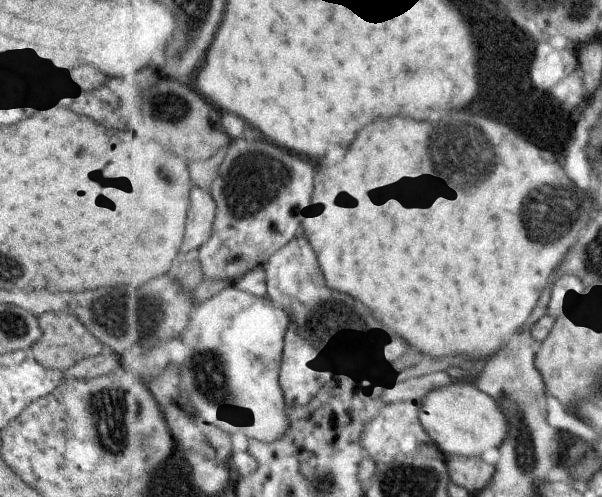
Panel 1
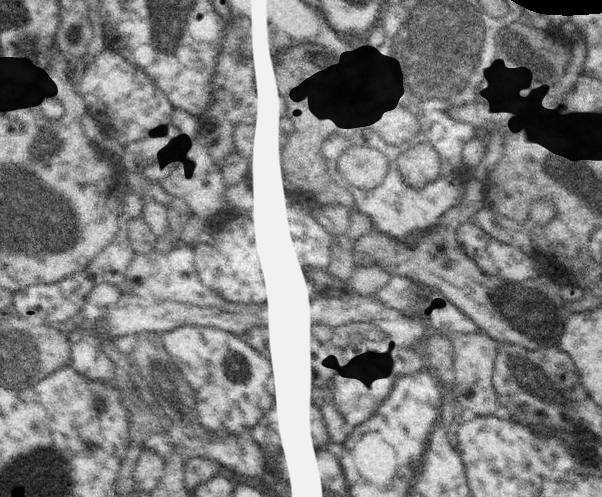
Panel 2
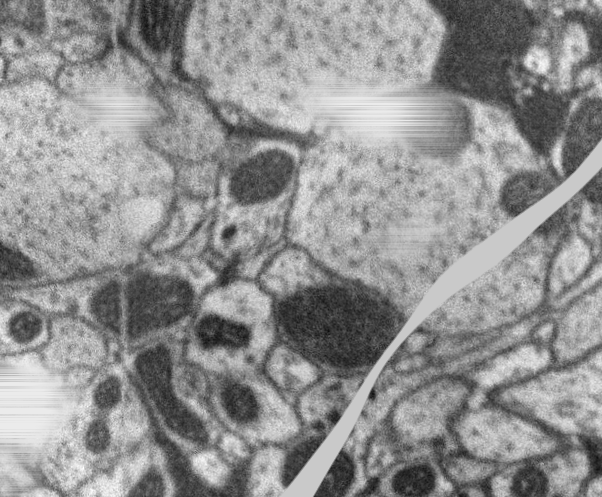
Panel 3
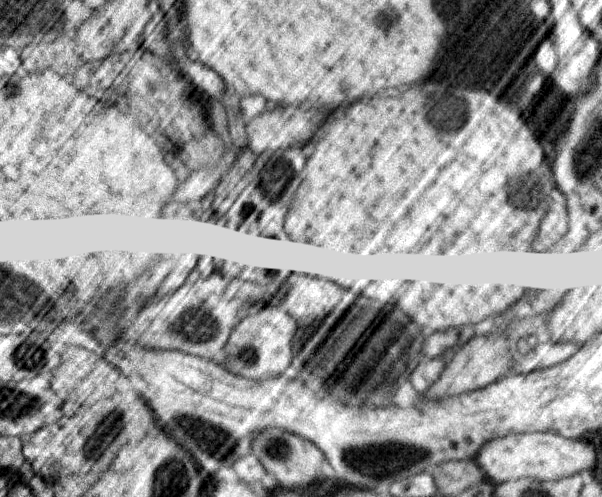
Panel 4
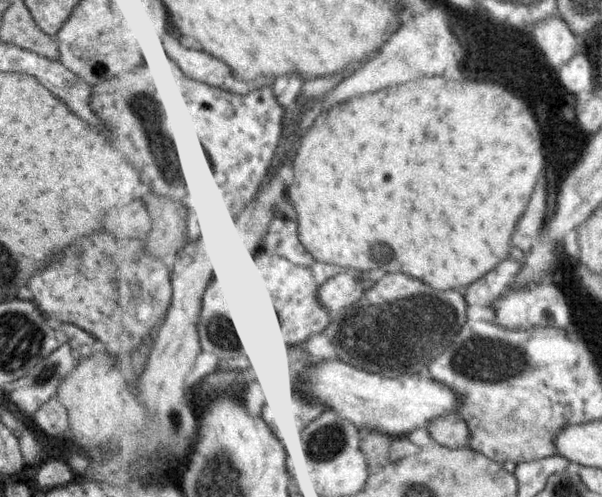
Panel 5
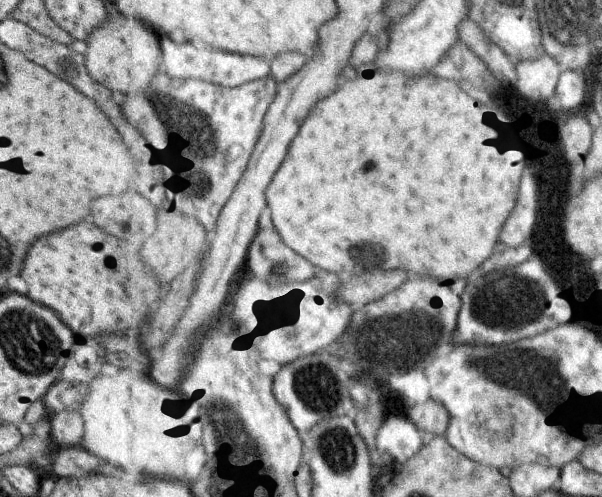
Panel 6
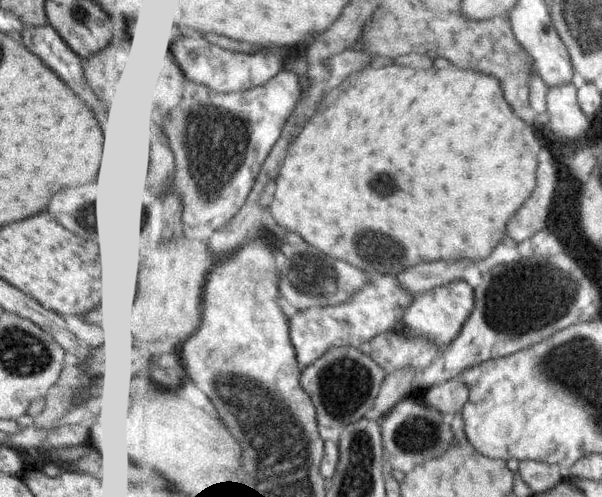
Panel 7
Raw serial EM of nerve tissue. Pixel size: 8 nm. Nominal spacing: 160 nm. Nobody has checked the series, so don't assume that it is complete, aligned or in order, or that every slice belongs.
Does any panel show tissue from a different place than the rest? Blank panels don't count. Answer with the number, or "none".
2

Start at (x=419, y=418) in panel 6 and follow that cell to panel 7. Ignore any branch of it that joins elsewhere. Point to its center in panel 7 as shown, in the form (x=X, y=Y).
(x=453, y=396)

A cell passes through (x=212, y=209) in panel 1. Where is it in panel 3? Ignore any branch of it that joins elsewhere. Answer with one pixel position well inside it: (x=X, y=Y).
(x=188, y=216)

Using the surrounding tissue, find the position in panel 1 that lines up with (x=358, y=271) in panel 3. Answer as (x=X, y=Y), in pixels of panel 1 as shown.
(x=367, y=279)

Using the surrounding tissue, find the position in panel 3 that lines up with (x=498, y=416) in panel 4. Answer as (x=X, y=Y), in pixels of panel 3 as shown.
(x=507, y=406)

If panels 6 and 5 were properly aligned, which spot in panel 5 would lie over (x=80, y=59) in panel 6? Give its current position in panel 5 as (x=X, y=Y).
(x=67, y=64)

